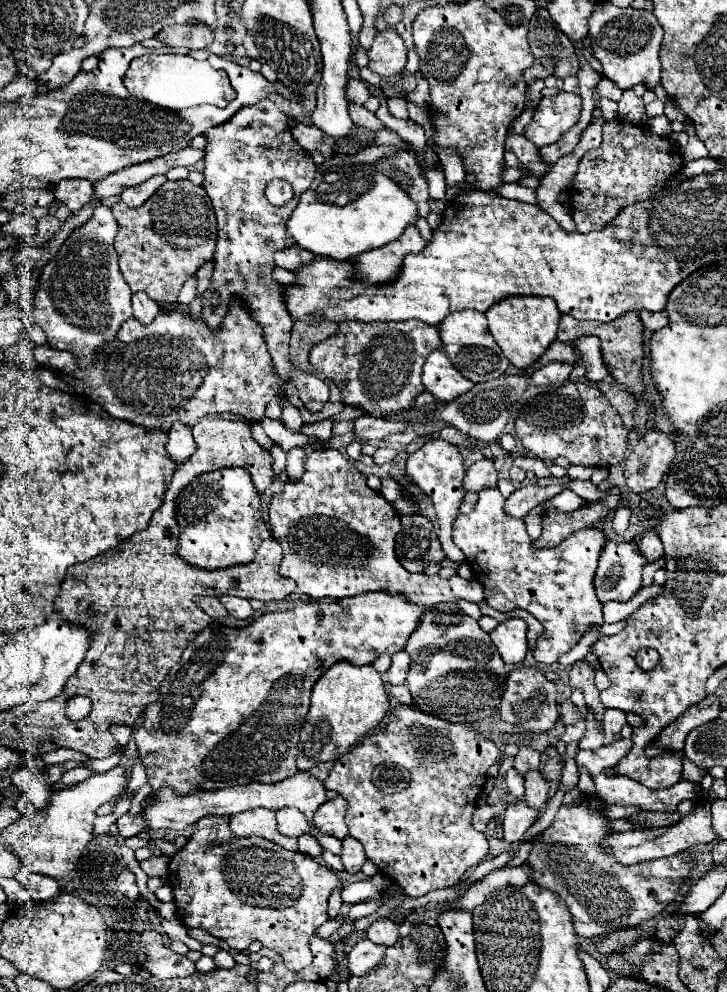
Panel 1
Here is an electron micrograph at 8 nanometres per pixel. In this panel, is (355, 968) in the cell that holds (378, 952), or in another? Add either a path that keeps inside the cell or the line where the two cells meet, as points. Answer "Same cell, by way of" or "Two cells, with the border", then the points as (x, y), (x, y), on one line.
Same cell, by way of (368, 961)

